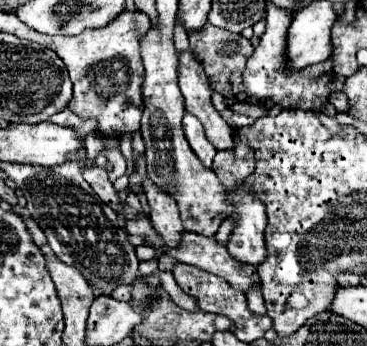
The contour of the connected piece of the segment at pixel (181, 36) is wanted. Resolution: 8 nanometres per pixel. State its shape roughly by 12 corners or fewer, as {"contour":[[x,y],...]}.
{"contour":[[175,25],[174,45],[178,52],[191,51],[187,32]]}

